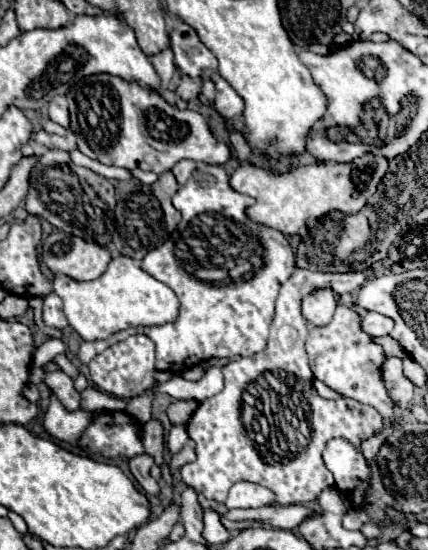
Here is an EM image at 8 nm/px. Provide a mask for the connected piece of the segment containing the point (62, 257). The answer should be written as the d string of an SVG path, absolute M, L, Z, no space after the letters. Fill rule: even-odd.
M56 231L42 243L42 259L56 275L62 273L76 281L92 281L106 271L112 253L108 247L98 247L98 243Z

